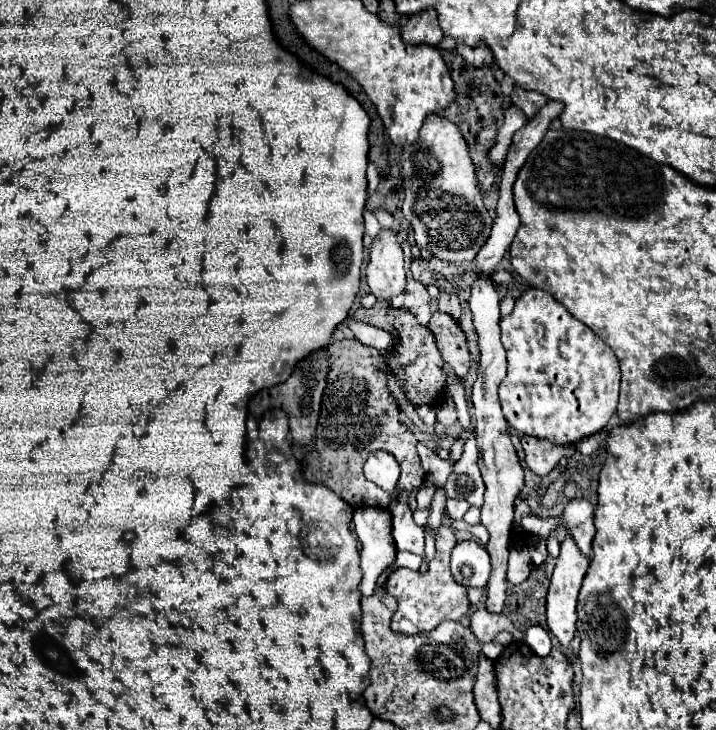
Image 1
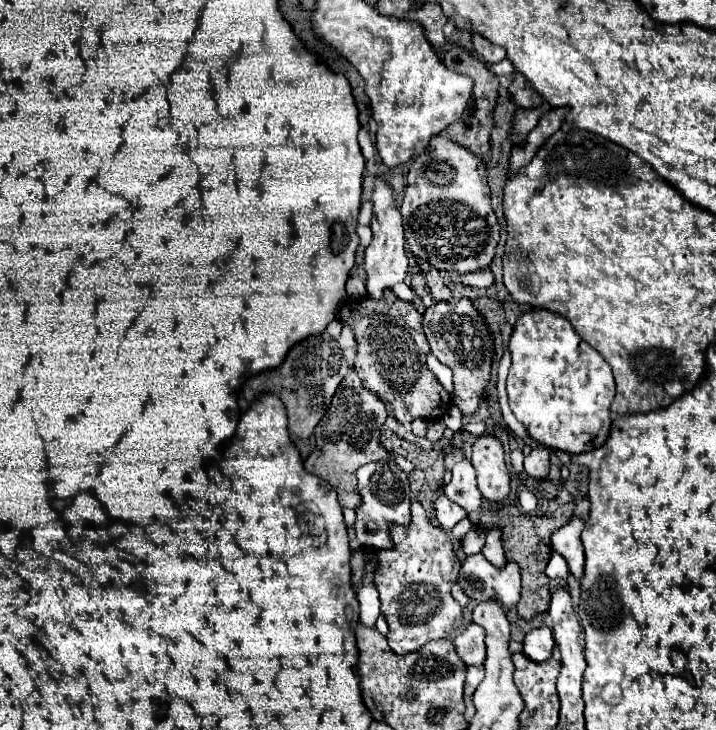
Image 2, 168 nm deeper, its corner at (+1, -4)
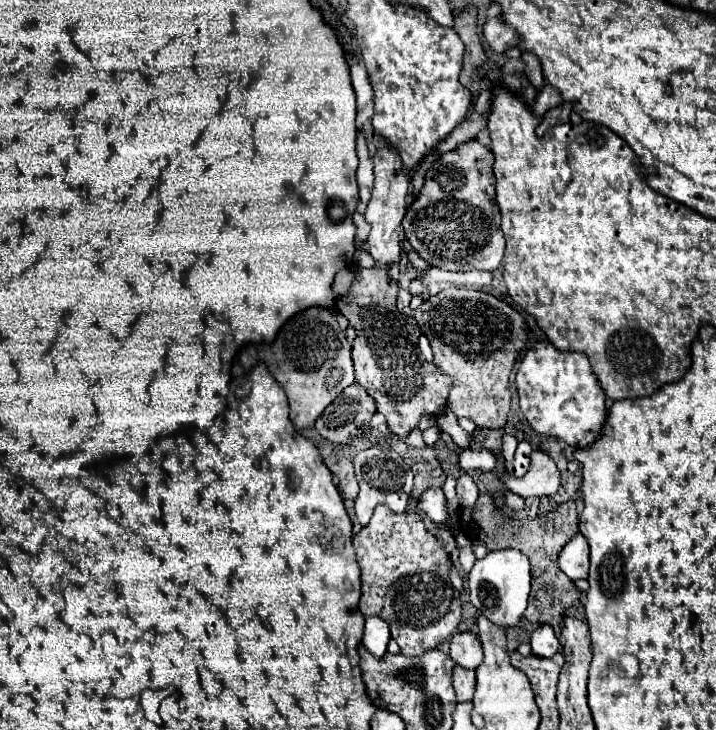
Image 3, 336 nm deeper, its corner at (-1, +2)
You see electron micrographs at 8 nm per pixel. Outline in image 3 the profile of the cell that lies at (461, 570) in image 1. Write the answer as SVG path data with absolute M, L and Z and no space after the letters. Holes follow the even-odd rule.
M513 548L489 552L485 558L477 560L473 570L469 572L471 604L479 610L481 616L485 616L489 622L493 622L499 628L519 626L523 612L527 608L529 588L531 588L529 560L525 558L525 554L521 554Z

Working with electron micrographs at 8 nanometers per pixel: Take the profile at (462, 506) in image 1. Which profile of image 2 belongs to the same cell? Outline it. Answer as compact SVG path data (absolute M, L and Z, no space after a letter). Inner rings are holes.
M439 496L435 502L435 516L437 516L441 528L451 530L461 518L467 516L467 512L459 504L447 500L447 496Z

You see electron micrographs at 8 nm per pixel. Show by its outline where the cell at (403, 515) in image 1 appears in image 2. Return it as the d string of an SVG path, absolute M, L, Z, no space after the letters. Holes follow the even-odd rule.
M371 462L357 470L359 494L363 504L357 508L355 532L361 546L383 550L393 548L391 526L409 526L411 524L411 490L407 474L395 462Z

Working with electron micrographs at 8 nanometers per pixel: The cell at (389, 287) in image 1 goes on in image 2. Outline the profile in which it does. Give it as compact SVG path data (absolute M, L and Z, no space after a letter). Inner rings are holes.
M375 178L375 194L373 194L373 242L365 248L365 264L363 270L367 274L367 292L371 298L379 300L387 288L393 288L395 284L405 280L407 274L407 252L405 252L405 236L403 236L403 222L401 214L395 206L395 198L391 192L391 186L383 178Z

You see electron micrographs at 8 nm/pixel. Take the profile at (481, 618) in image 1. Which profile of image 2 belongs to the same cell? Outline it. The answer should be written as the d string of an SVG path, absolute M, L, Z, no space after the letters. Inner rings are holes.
M471 622L467 630L463 630L459 636L455 636L455 650L465 660L465 664L483 664L485 660L485 632L479 628L479 624Z

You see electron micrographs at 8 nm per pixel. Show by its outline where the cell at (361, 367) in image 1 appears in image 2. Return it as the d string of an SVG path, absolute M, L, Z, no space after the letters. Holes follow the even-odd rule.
M351 366L349 374L337 386L335 398L329 404L327 416L315 428L315 442L317 442L319 456L317 456L317 460L305 460L305 470L309 474L315 474L321 480L329 482L339 496L339 504L345 508L357 510L361 504L359 502L361 496L357 490L357 478L355 478L355 472L359 466L369 464L373 460L393 460L407 476L411 476L415 472L413 462L383 448L381 428L383 428L385 420L387 420L387 408L385 408L383 400L375 392L363 388L355 368ZM347 428L351 428L351 430L347 430Z

